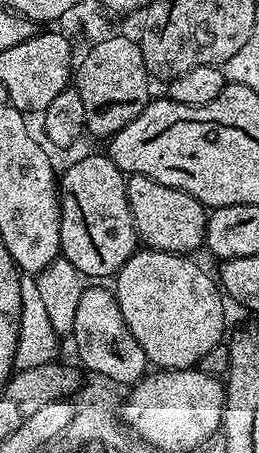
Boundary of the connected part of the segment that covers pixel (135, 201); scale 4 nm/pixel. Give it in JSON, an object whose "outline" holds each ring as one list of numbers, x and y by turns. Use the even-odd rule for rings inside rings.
{"outline":[[126,176,126,197,132,210,134,224,138,227,139,241,147,248,155,248,161,252,194,254,206,243,206,205,192,198,184,190,176,190,172,186,156,183,147,176]]}

